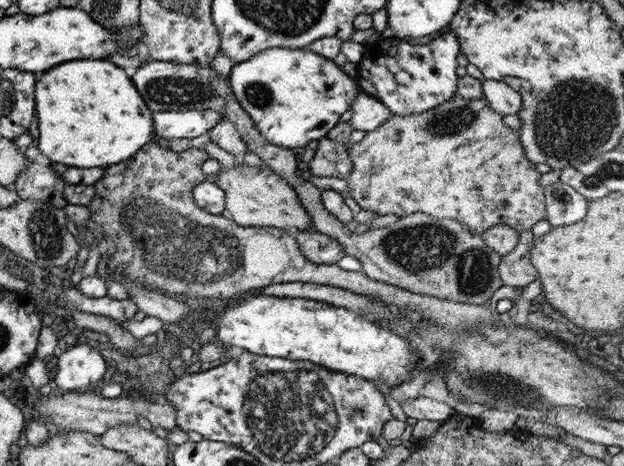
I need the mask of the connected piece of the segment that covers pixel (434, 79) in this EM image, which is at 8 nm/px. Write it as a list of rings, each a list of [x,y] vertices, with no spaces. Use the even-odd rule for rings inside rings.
[[[443,30],[427,45],[409,45],[407,39],[399,39],[397,43],[405,61],[357,63],[354,80],[360,91],[375,97],[392,115],[415,115],[449,101],[456,93],[458,80],[455,67],[459,44],[453,32]]]

